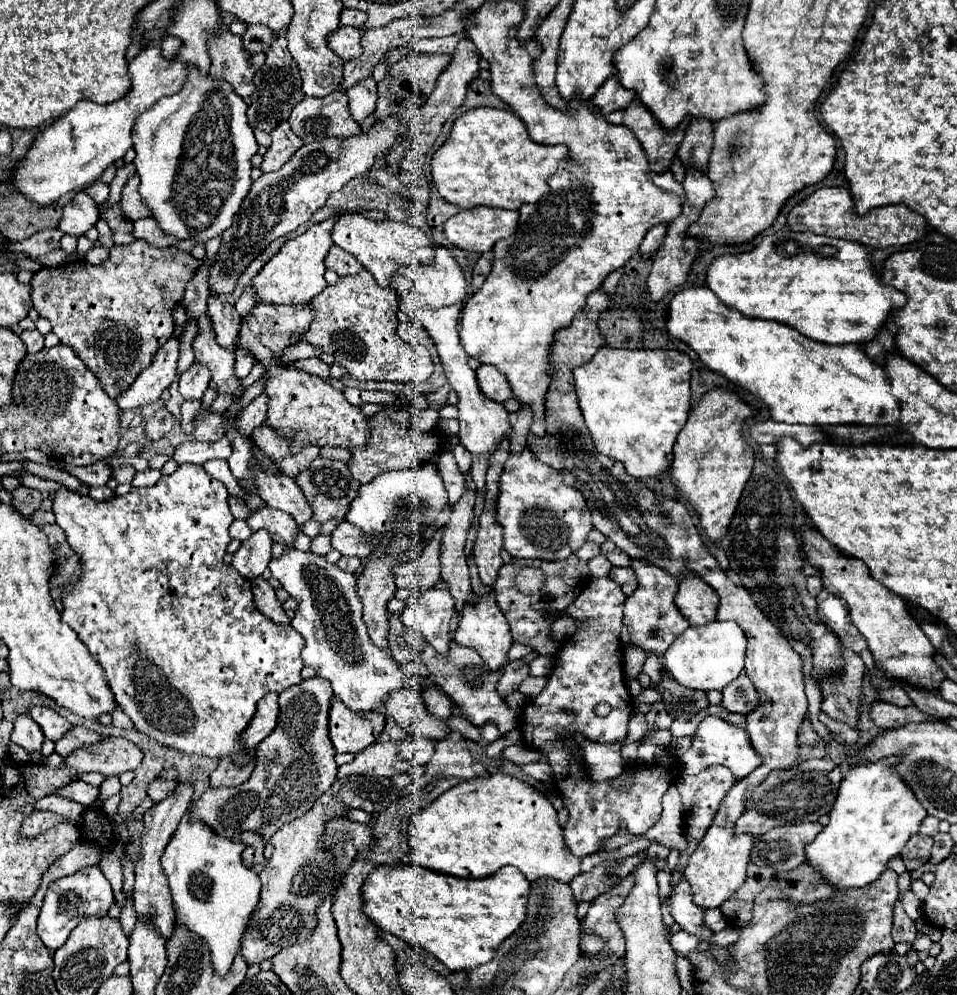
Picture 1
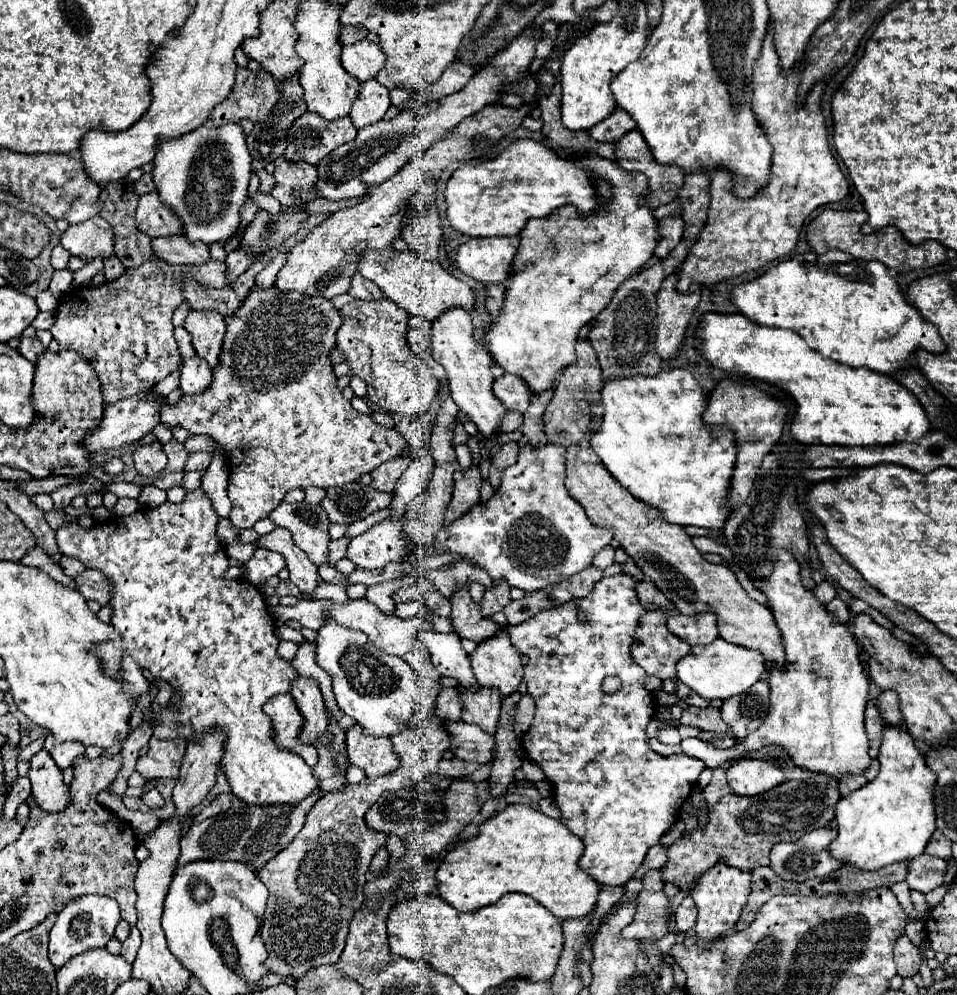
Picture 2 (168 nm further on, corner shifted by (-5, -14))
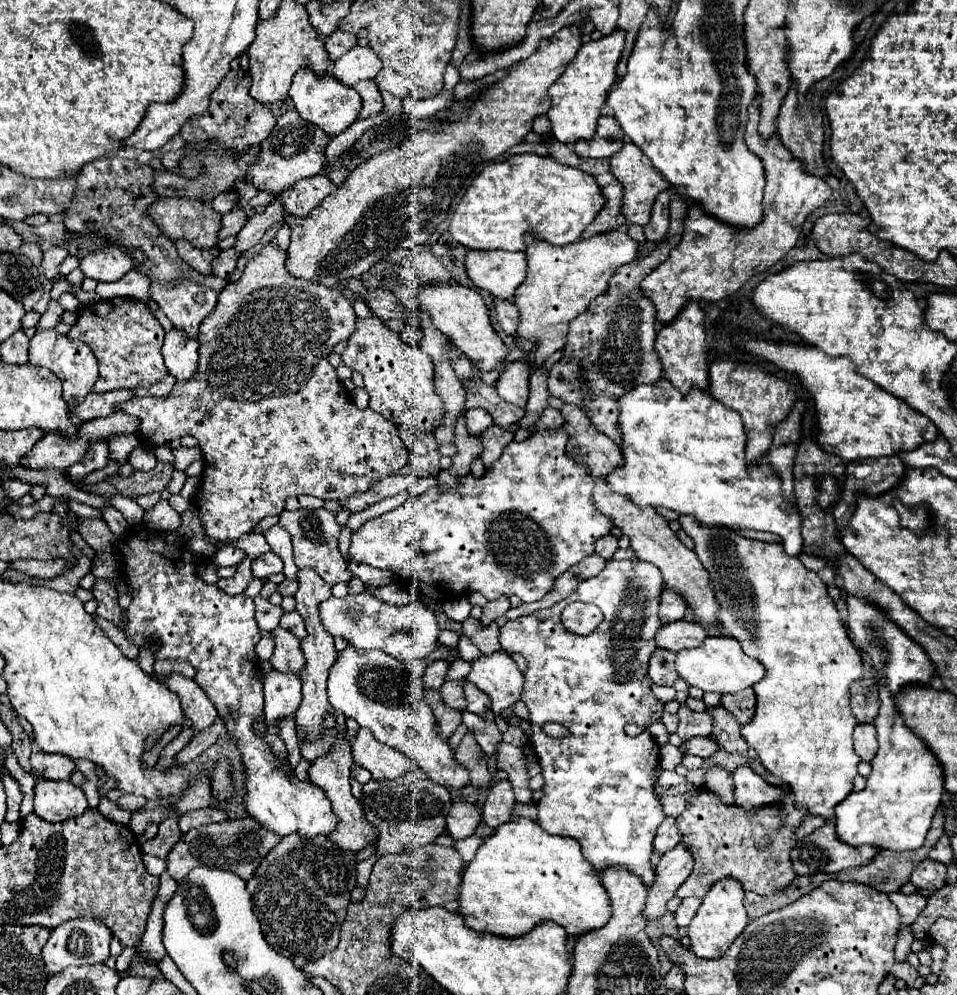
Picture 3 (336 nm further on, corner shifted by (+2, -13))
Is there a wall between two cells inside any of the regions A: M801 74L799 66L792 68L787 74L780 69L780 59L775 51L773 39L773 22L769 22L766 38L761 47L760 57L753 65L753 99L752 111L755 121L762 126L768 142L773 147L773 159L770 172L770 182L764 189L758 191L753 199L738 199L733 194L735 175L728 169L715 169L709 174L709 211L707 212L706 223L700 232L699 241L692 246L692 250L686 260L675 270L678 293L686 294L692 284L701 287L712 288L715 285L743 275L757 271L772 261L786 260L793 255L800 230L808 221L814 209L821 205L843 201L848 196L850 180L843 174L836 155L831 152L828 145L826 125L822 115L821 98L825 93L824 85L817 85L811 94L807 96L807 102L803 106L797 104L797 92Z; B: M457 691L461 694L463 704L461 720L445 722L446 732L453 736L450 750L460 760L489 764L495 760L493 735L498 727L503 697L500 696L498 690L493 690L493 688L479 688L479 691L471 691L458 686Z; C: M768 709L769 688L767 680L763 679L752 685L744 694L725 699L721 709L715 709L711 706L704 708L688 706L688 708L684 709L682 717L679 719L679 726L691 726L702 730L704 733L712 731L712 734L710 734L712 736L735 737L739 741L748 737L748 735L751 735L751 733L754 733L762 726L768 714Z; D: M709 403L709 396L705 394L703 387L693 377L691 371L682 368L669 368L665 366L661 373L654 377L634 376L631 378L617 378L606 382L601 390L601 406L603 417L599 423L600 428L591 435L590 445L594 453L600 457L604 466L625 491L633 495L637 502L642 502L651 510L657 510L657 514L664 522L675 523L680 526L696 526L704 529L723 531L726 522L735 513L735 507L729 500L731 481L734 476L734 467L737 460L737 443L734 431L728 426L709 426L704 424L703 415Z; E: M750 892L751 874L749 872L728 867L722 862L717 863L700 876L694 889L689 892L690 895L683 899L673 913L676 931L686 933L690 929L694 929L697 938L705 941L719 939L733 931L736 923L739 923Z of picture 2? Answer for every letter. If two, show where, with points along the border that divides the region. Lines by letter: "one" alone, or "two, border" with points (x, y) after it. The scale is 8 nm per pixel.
A: one
B: two, border (461, 720), (469, 724), (475, 724), (492, 736)
C: two, border (721, 709), (721, 718), (735, 736)
D: one
E: two, border (689, 896), (696, 908), (696, 919), (693, 928)

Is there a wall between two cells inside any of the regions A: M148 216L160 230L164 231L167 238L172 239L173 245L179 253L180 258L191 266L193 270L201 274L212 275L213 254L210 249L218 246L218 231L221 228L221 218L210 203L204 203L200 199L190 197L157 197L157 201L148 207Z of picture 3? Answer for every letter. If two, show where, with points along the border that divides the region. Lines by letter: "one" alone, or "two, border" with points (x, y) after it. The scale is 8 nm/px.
A: two, border (173, 241), (182, 238), (197, 247), (209, 249)

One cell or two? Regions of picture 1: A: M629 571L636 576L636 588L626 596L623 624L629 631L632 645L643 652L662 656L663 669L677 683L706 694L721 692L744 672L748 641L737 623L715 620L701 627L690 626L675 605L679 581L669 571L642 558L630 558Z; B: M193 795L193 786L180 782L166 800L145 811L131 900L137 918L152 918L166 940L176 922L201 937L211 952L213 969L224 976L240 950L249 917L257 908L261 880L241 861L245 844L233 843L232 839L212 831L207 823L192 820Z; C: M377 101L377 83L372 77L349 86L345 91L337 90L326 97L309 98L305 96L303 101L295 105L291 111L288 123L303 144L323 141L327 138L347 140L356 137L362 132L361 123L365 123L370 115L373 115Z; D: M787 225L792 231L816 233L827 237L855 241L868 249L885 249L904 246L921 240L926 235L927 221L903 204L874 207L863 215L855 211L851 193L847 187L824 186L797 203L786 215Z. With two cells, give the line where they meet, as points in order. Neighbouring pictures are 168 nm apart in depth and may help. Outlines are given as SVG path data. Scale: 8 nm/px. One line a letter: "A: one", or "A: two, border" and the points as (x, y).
A: two, border (690, 626), (670, 643), (662, 656)
B: two, border (190, 807), (180, 818), (160, 857), (160, 865), (167, 879), (167, 887), (176, 921)
C: two, border (345, 91), (349, 114), (356, 122), (360, 123)
D: one

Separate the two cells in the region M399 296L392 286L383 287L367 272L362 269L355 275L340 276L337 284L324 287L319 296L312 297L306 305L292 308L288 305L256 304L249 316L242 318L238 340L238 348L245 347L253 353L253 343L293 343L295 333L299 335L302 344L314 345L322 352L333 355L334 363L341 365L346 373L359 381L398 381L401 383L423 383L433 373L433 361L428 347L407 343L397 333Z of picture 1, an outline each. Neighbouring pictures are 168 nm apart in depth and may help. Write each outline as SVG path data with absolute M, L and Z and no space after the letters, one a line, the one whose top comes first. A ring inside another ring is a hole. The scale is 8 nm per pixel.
M367 269L355 275L340 276L337 284L324 287L319 296L310 299L312 321L299 335L299 342L333 355L334 363L359 381L423 383L433 373L434 362L428 347L412 345L399 337L398 299L395 288L377 284Z
M256 304L249 316L242 318L238 348L245 347L253 353L253 343L293 343L295 333L301 333L310 326L312 309L310 304L292 308L288 305Z

